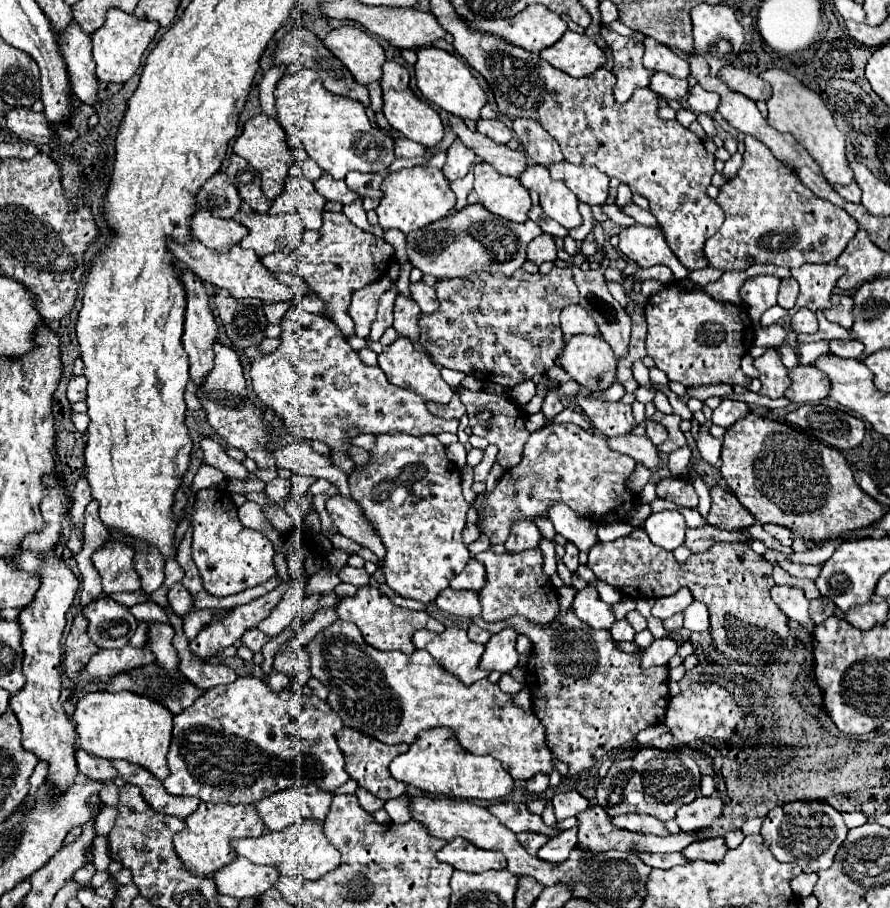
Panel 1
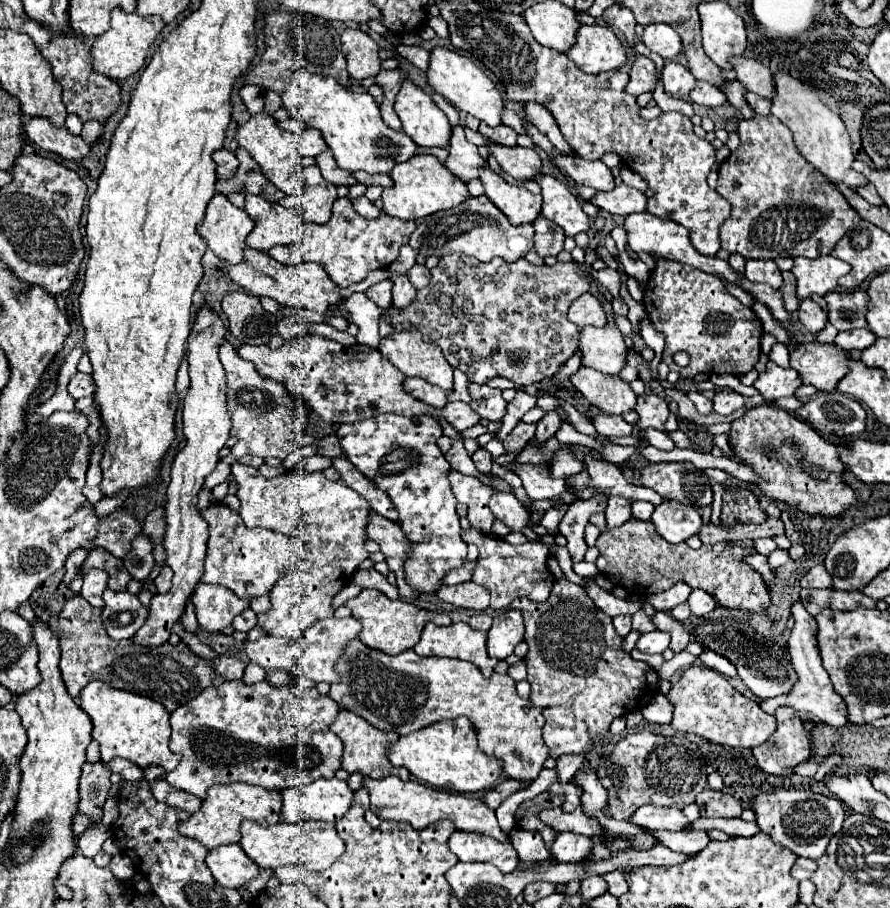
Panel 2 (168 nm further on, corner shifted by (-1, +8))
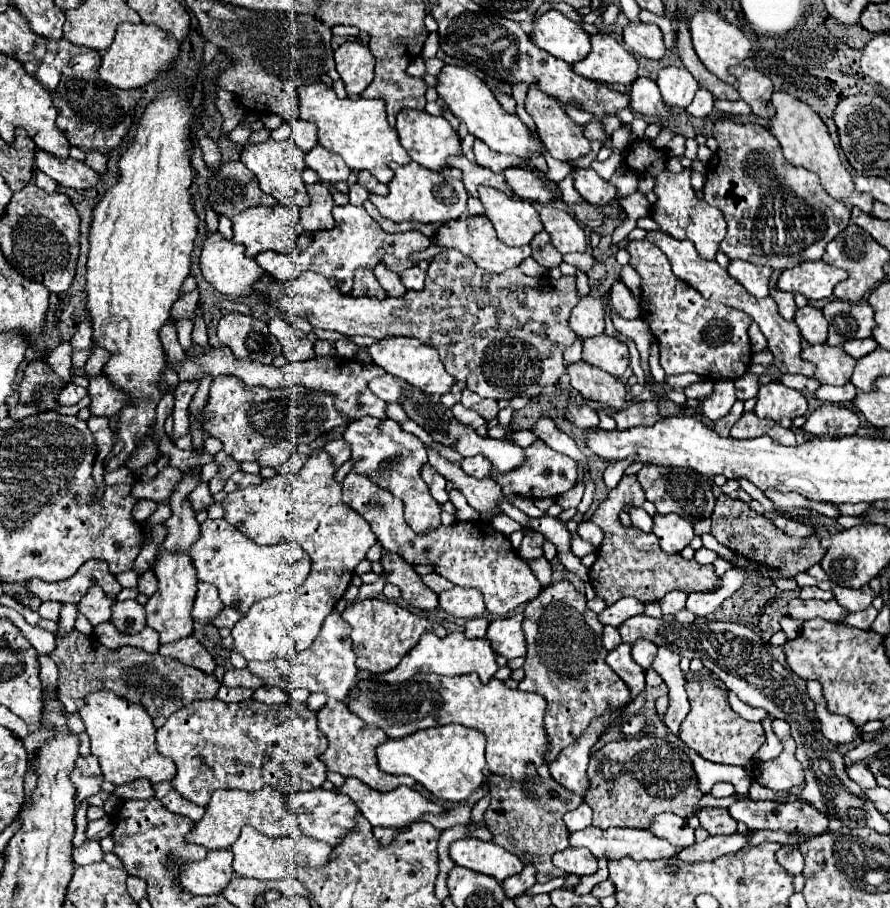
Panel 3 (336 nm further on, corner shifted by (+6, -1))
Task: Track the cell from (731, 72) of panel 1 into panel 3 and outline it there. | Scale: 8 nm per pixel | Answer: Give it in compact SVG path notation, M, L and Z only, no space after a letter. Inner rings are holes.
M733 66L733 76L737 78L737 90L741 94L741 100L745 100L751 106L753 114L761 118L771 118L773 116L771 80L765 74L743 66Z

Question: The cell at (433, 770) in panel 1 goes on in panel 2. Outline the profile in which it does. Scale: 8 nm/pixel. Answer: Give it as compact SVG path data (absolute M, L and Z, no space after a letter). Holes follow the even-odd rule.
M466 717L438 721L420 731L404 735L392 745L388 745L386 753L394 767L406 767L420 781L438 789L450 789L458 793L486 791L496 785L502 773L502 763L496 757L486 755L478 747L476 729Z

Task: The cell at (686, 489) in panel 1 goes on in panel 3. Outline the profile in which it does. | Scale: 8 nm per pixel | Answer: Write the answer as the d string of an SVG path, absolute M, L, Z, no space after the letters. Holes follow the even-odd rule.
M645 466L637 472L637 478L641 482L641 488L645 492L645 498L655 504L659 514L679 514L687 518L691 524L705 520L711 516L715 506L715 496L711 492L711 484L703 474L697 474L693 470L681 470L681 468L669 468L669 466Z

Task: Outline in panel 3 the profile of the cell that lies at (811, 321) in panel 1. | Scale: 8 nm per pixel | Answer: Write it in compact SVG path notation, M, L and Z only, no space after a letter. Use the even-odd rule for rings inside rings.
M805 306L795 312L795 322L801 330L801 336L809 344L825 344L827 338L827 322L821 314L819 308L815 306Z

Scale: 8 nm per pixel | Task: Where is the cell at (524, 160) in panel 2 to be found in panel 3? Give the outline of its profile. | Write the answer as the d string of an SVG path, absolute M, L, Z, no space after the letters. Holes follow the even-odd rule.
M509 166L503 170L503 176L507 184L511 186L511 190L523 200L535 200L535 202L547 204L555 198L555 194L527 168Z

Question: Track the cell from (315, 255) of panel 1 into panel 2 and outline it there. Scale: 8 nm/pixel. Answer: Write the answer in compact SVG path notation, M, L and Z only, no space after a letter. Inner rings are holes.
M348 197L336 199L332 209L332 219L324 225L308 223L304 239L292 245L278 245L268 251L272 259L284 265L304 263L304 261L318 261L322 263L324 271L332 277L338 287L348 287L364 279L372 269L385 268L398 259L398 251L402 245L408 243L410 233L416 229L414 221L400 221L380 213L376 219L366 219L358 215Z

